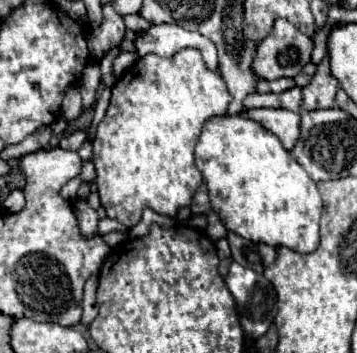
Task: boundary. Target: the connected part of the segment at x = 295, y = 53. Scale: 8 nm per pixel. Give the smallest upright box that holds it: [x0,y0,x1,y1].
[254,19,312,81]

